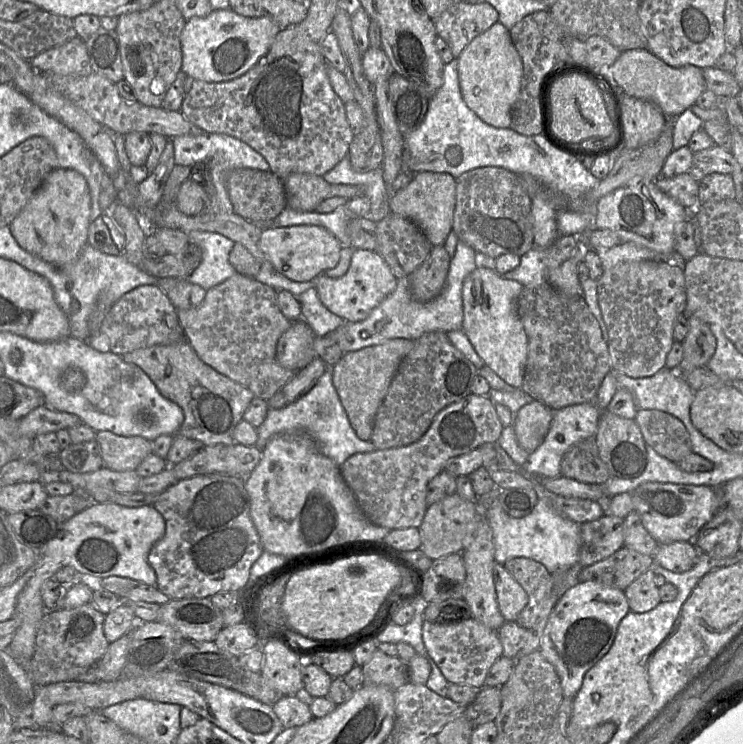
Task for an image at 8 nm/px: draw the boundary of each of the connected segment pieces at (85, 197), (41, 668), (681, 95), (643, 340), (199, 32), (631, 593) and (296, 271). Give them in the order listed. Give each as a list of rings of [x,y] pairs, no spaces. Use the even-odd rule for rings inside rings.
[[[55,168],[9,226],[24,250],[49,263],[64,266],[74,262],[86,246],[90,214],[91,194],[85,177],[74,169]]]
[[[91,602],[74,609],[46,613],[38,626],[35,652],[30,662],[36,683],[78,681],[88,668],[96,666],[110,644],[104,635],[104,620],[105,615]]]
[[[632,49],[621,52],[608,69],[608,77],[614,87],[619,87],[629,96],[656,105],[668,118],[675,118],[692,105],[706,90],[703,70],[694,65],[672,67],[664,63],[648,49]]]
[[[661,260],[621,262],[605,270],[597,283],[598,303],[608,331],[607,344],[613,371],[642,378],[663,370],[675,341],[675,321],[686,307],[683,265]]]
[[[212,10],[205,17],[192,17],[186,21],[181,33],[182,66],[181,71],[194,80],[224,82],[237,78],[252,68],[264,56],[281,27],[268,17],[246,17],[233,10]]]
[[[648,570],[635,579],[625,590],[631,612],[648,612],[661,602],[659,587],[653,581],[655,573]]]
[[[294,225],[263,228],[259,248],[277,272],[291,280],[306,282],[314,280],[338,264],[342,245],[332,233],[323,227]]]

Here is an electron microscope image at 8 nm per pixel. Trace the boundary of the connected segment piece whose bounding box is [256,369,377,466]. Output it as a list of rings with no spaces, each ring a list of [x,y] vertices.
[[[327,369],[306,394],[280,409],[269,409],[265,420],[257,428],[256,446],[261,450],[276,435],[306,435],[318,449],[341,466],[356,453],[377,450],[370,440],[360,439],[347,417],[338,393],[333,385],[332,373]]]

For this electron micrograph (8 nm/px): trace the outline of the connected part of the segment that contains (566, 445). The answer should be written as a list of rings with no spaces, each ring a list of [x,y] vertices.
[[[609,373],[602,382],[595,402],[566,406],[561,409],[553,409],[553,419],[550,430],[543,443],[529,455],[521,473],[529,478],[554,478],[561,476],[561,463],[565,454],[575,444],[594,437],[598,430],[601,411],[604,410],[613,396],[618,391],[616,379],[613,373]]]

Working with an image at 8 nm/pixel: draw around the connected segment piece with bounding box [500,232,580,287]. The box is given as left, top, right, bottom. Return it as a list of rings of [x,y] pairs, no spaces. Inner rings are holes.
[[[560,235],[549,247],[533,248],[520,257],[519,266],[500,274],[505,279],[515,280],[525,286],[547,284],[549,270],[560,266],[573,253],[580,238],[574,235]]]

